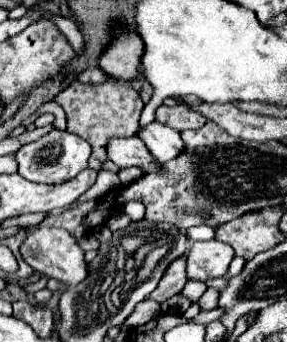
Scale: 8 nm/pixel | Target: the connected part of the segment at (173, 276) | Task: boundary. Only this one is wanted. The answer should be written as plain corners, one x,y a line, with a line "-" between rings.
186,255
174,259
170,263
170,267
166,269
166,273
162,275
158,287
150,293
150,297
156,301
156,303
164,303
166,299
178,295
184,285
188,281
188,275
186,275

